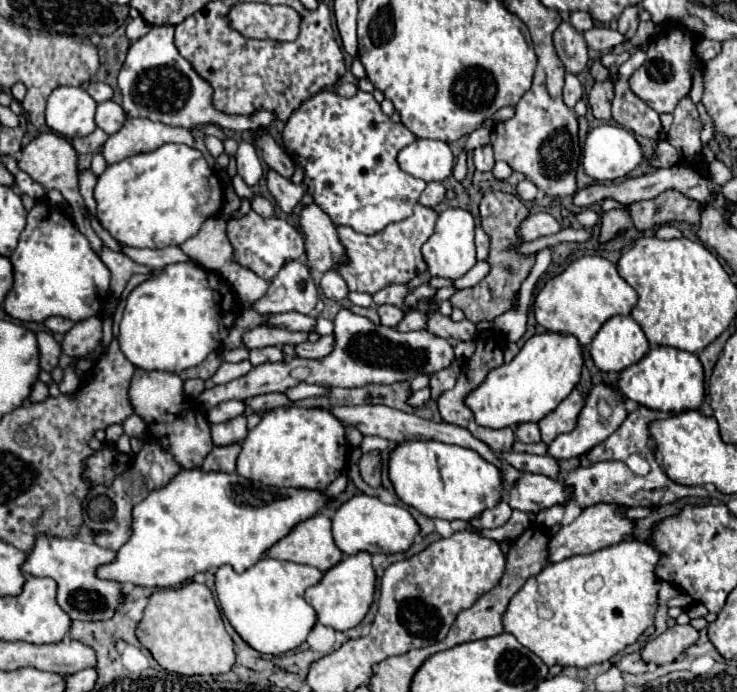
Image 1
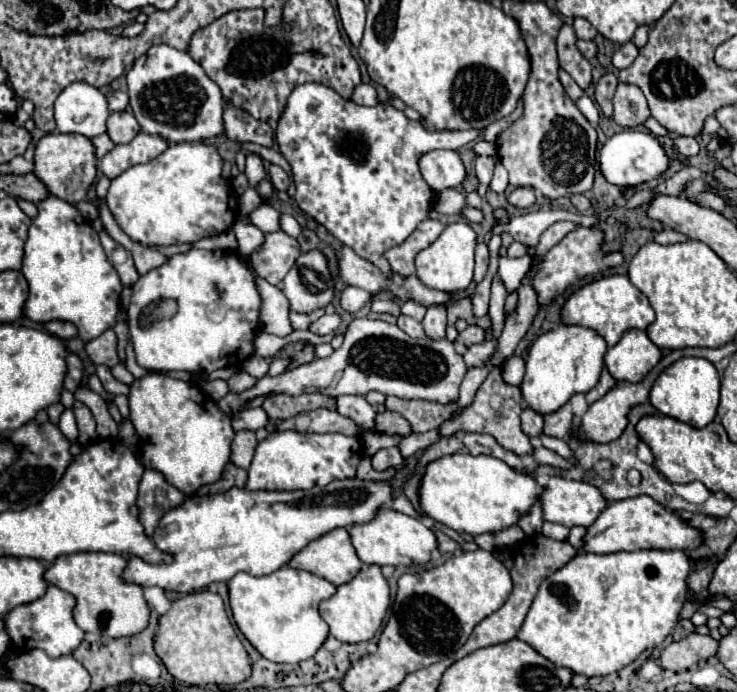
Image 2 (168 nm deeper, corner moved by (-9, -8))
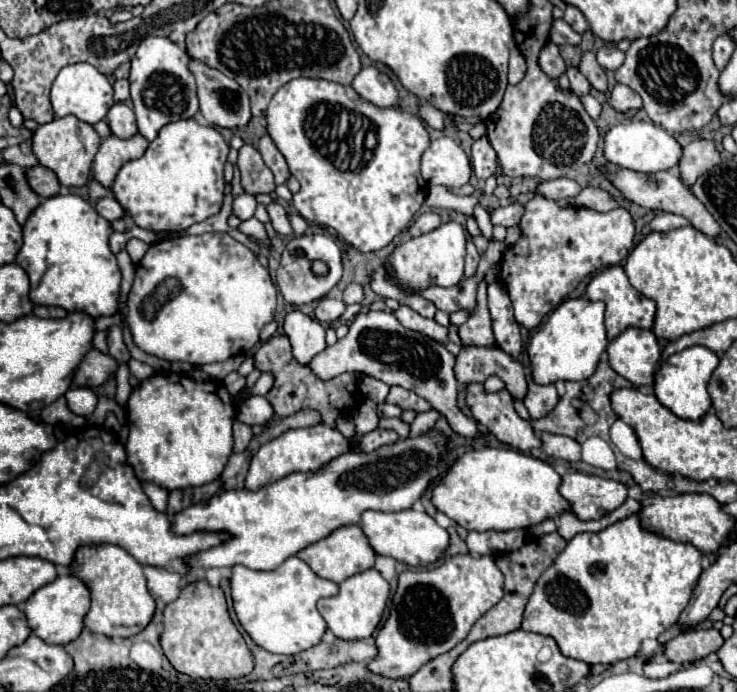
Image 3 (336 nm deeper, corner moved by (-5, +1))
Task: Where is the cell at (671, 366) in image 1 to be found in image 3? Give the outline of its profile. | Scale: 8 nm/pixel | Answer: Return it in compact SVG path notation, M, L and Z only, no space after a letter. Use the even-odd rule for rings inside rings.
M688 347L676 355L672 355L668 361L664 361L656 373L654 379L654 393L658 397L658 401L668 407L670 411L674 411L674 415L678 415L680 419L700 419L702 415L706 415L706 411L710 409L712 401L710 395L706 391L708 381L714 373L714 369L718 367L720 359L716 357L714 351L710 351L708 347Z

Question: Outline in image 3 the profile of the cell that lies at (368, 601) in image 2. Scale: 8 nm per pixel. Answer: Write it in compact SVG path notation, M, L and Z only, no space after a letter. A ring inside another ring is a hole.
M366 569L360 571L352 577L348 577L344 583L340 583L340 593L334 597L326 597L318 601L318 611L328 623L328 629L340 637L340 639L366 639L374 633L378 627L386 601L390 595L390 585L388 581L376 571L376 569Z

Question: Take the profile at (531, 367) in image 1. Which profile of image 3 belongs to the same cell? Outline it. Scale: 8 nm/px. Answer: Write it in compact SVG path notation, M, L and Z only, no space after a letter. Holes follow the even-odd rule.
M568 299L560 307L552 311L552 315L534 331L530 343L528 343L528 359L530 359L530 375L532 381L538 385L554 385L558 379L562 381L582 381L588 379L606 349L606 329L604 329L604 303L602 301L586 301L586 299Z

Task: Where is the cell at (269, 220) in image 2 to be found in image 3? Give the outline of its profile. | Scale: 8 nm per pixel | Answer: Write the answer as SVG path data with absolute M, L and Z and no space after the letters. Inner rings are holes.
M272 201L270 205L266 205L266 211L268 211L268 215L270 215L272 227L274 227L278 233L282 233L282 235L292 235L292 227L290 227L290 223L288 223L288 213L286 213L286 209L284 209L280 203Z

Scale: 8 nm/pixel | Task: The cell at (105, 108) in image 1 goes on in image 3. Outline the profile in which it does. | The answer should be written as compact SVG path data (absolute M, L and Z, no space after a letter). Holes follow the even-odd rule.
M114 103L106 115L106 121L108 121L112 133L120 139L128 139L138 131L134 111L126 103Z

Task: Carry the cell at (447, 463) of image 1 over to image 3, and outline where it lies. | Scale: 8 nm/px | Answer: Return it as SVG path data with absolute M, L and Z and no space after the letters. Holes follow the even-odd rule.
M514 449L466 451L432 489L432 503L468 531L508 531L532 527L560 515L568 505L558 493L560 475L544 461Z

